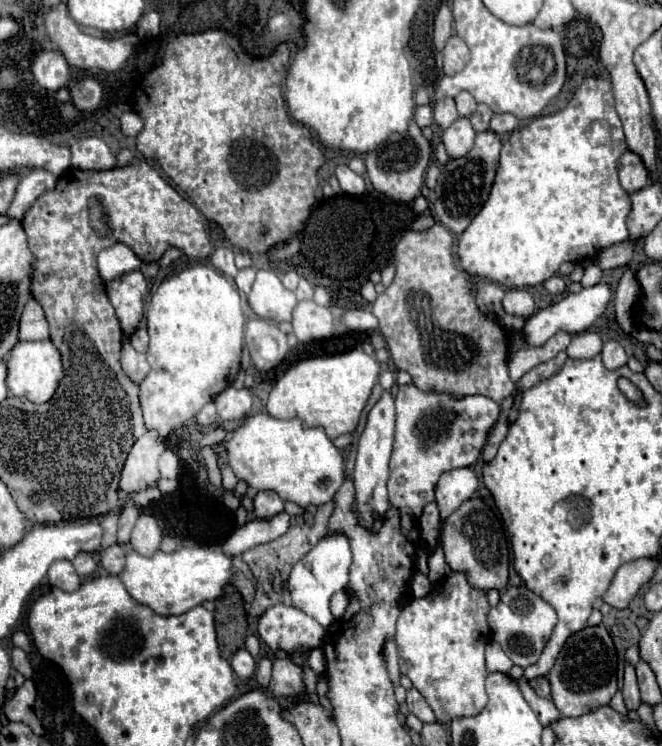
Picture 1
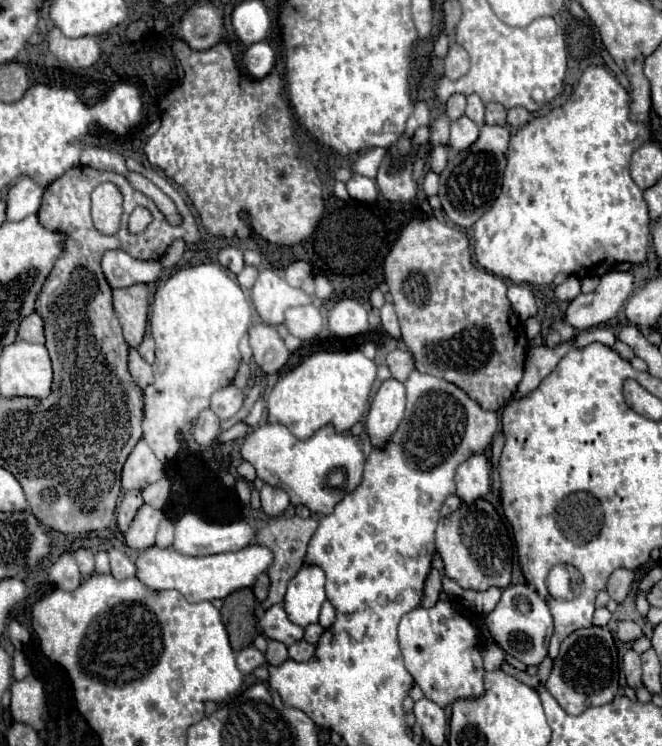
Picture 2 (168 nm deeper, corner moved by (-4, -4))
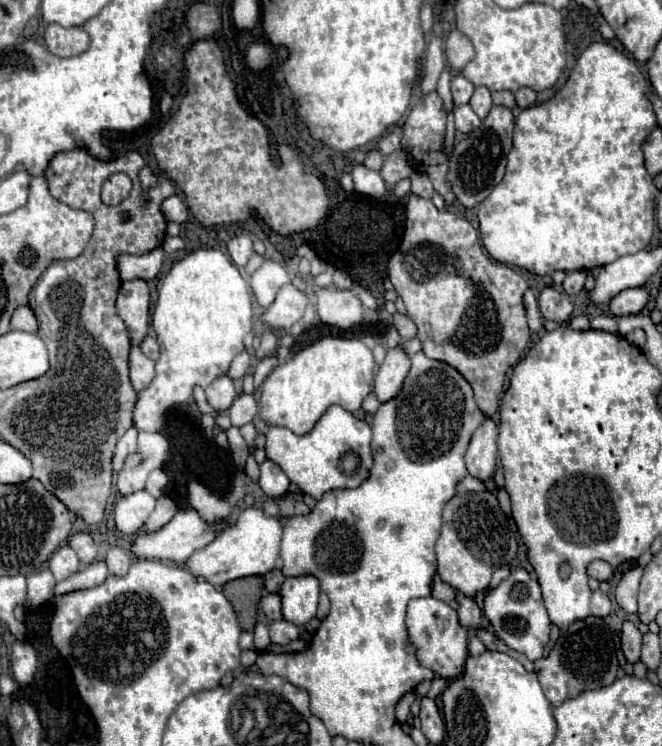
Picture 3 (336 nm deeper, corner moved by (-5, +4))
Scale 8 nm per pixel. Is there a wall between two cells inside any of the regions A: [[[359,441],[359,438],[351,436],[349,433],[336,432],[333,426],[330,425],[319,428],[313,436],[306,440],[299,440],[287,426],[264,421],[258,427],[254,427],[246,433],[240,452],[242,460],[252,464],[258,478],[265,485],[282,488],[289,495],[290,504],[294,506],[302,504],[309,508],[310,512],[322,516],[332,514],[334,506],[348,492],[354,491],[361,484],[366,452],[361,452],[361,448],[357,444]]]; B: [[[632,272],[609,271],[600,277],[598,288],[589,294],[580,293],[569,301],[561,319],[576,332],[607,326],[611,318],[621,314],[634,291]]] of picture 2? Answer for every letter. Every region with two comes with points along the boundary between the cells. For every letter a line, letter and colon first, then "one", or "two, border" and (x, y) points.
A: one
B: one

